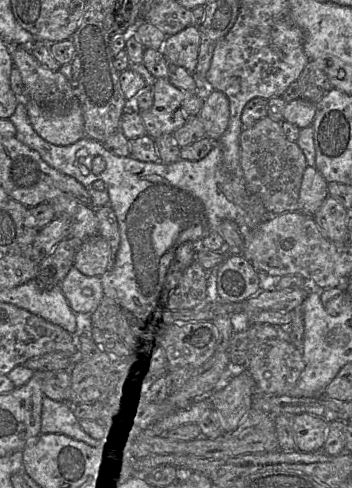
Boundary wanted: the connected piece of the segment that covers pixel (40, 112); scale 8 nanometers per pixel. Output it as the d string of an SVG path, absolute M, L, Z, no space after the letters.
M20 97L31 126L45 141L59 146L73 144L85 136L82 111L77 99L66 112L55 112L34 100Z

